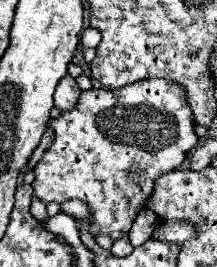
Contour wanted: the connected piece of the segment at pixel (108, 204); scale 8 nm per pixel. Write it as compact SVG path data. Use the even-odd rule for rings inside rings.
M141 80L117 92L105 88L85 90L81 92L73 110L61 112L59 118L49 120L49 128L53 130L55 138L51 148L45 150L41 162L35 166L35 182L31 184L35 196L47 204L61 204L69 198L81 198L91 206L93 212L93 236L109 234L113 240L127 236L139 208L153 192L155 180L169 170L177 170L191 148L195 148L197 134L193 132L193 126L195 122L187 104L187 94L179 84L171 80Z

